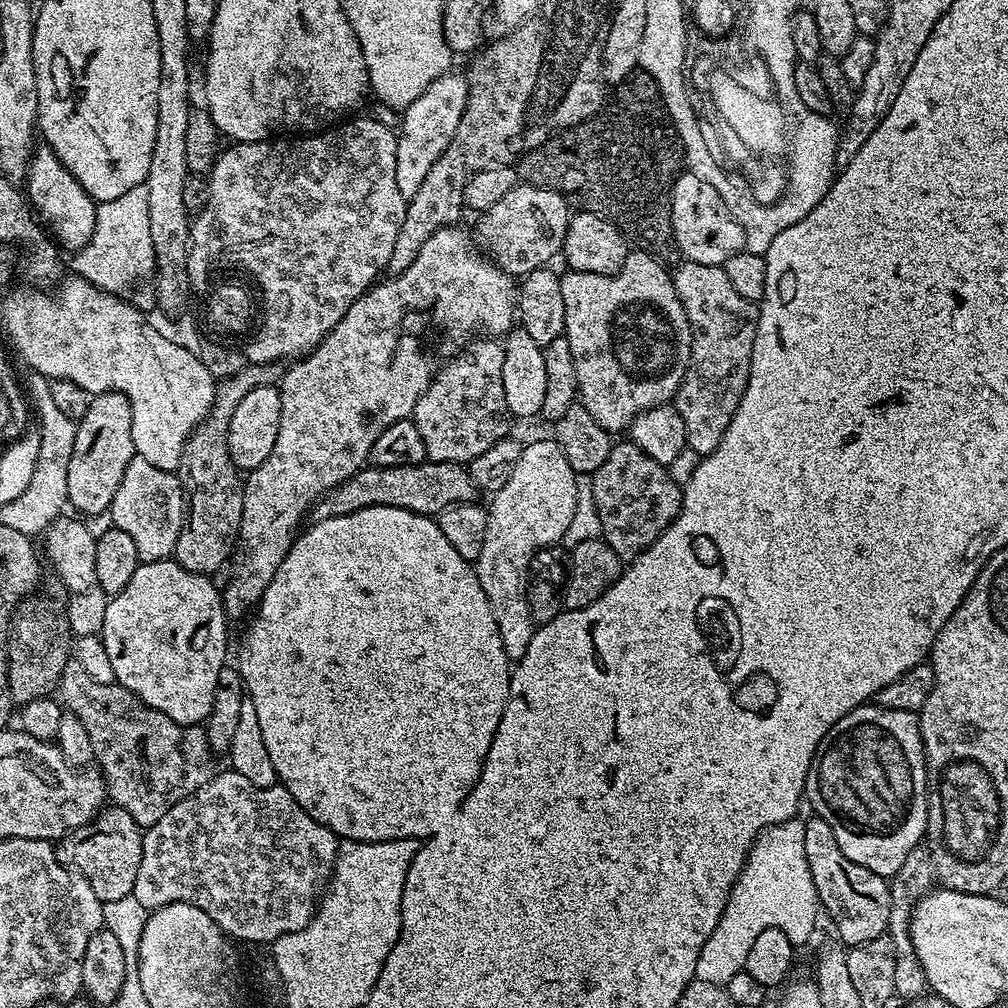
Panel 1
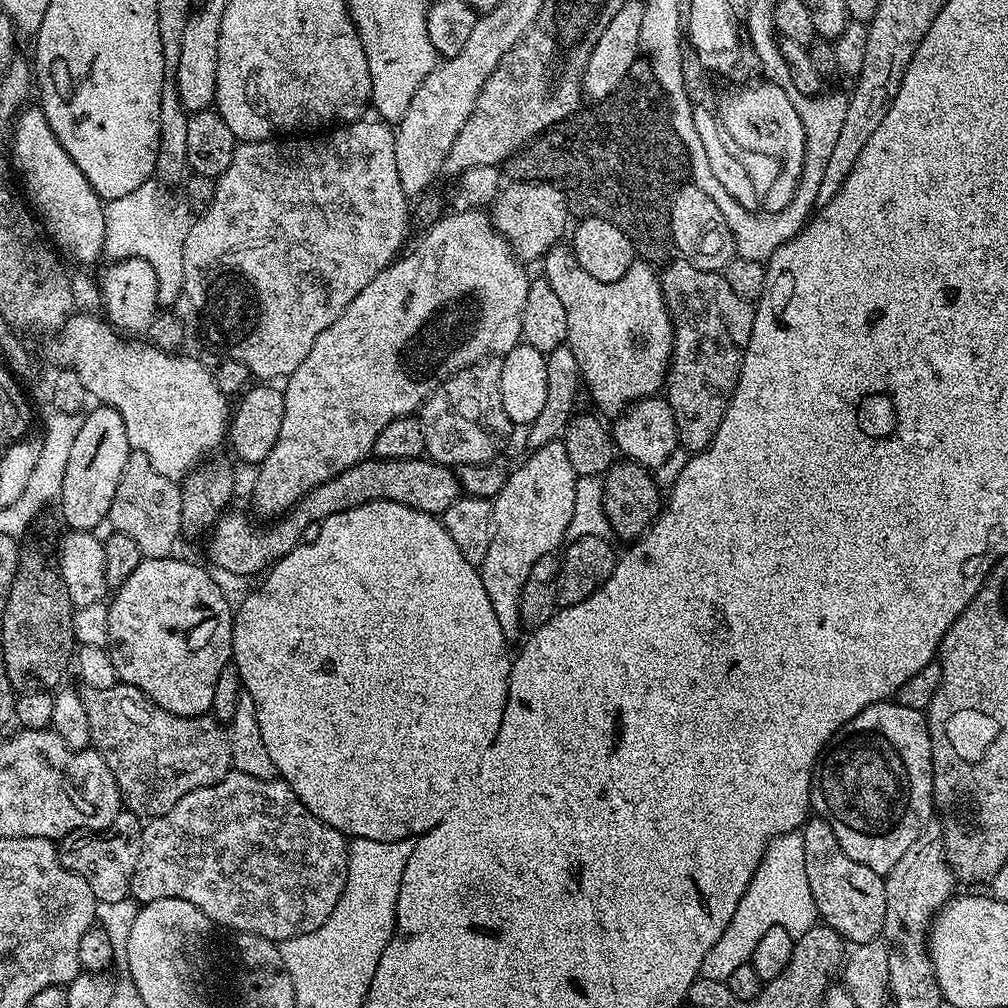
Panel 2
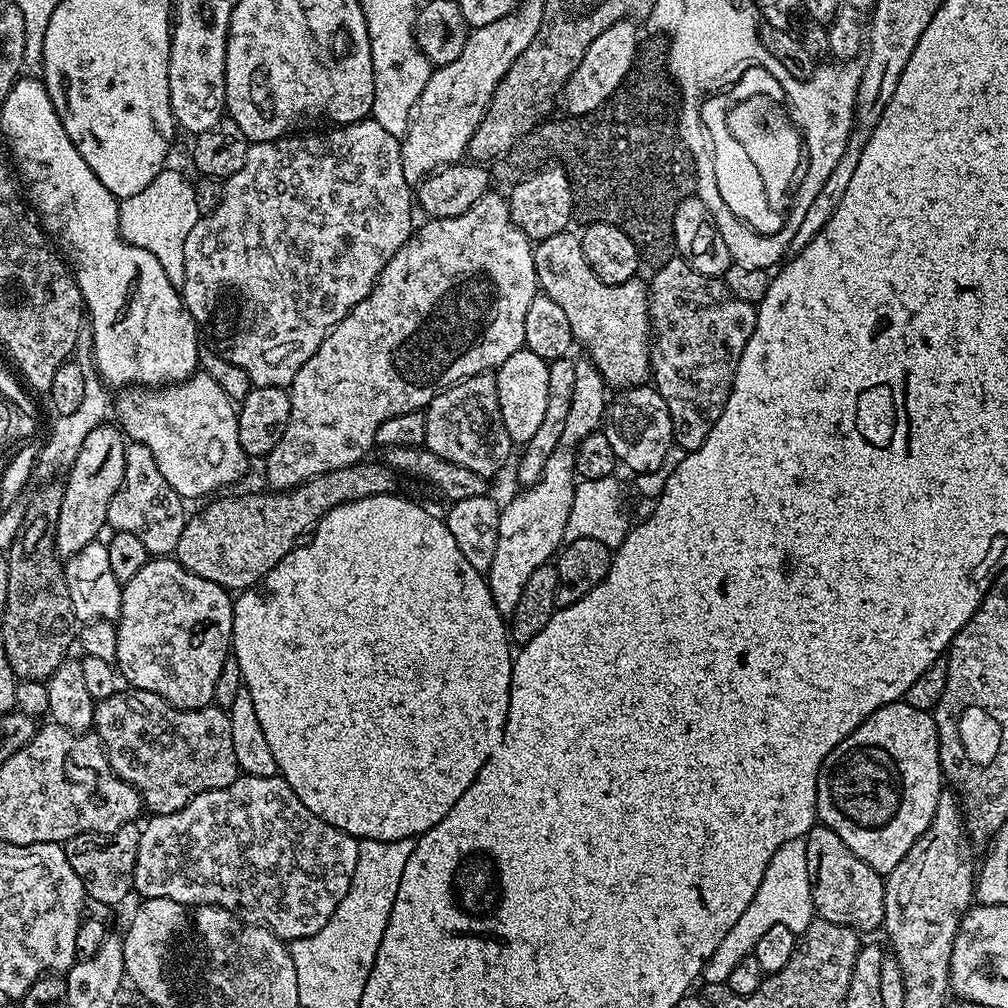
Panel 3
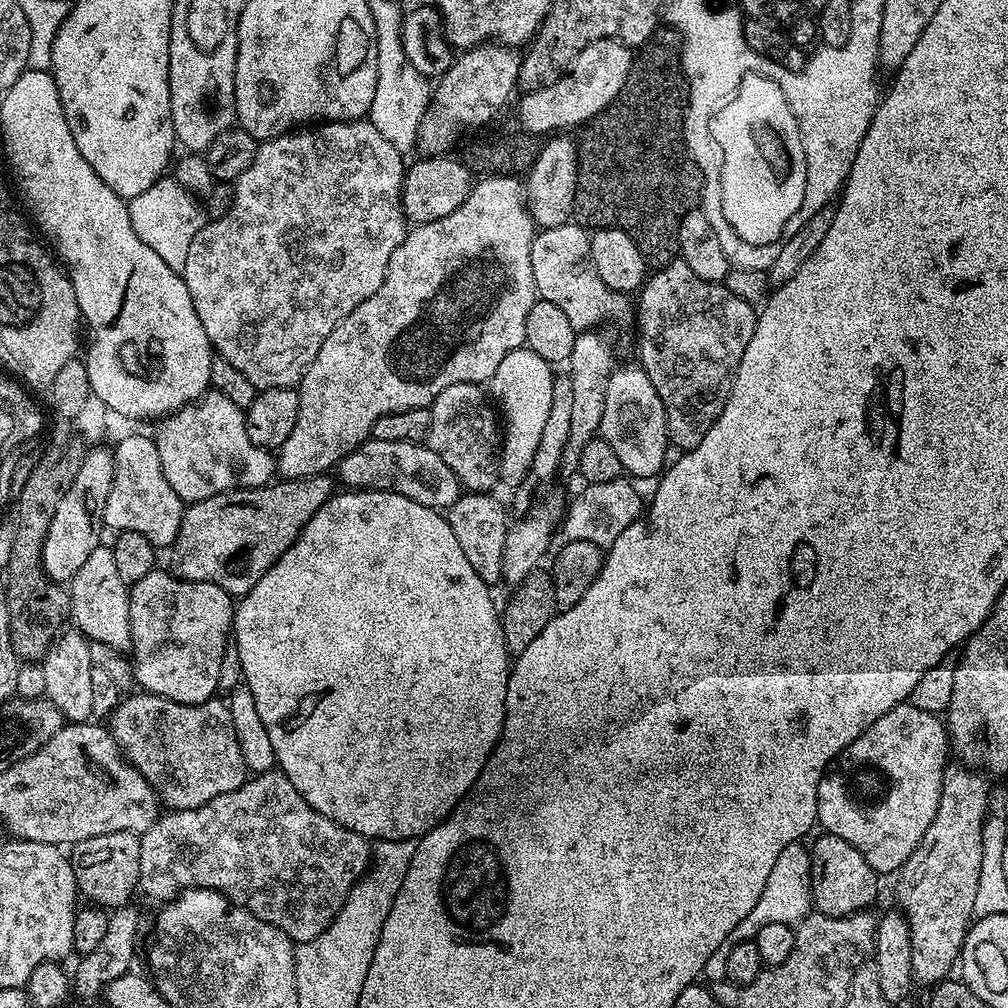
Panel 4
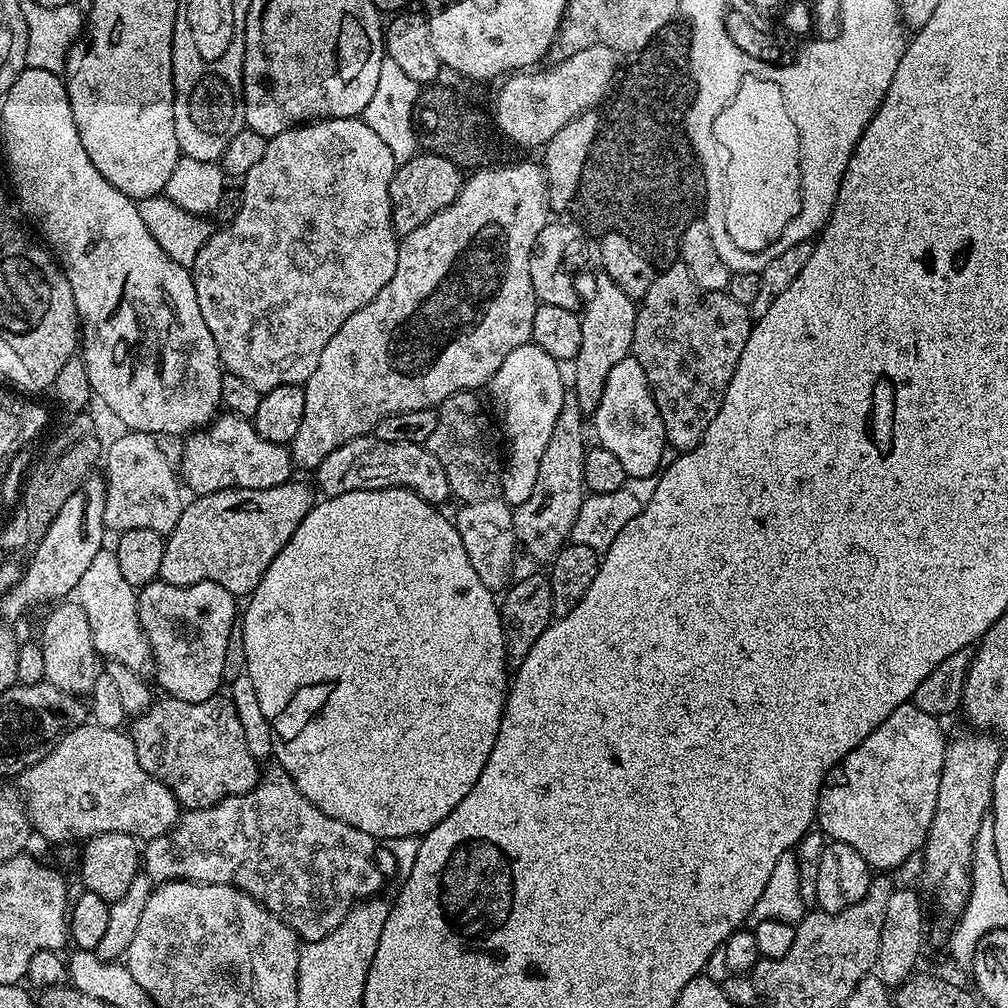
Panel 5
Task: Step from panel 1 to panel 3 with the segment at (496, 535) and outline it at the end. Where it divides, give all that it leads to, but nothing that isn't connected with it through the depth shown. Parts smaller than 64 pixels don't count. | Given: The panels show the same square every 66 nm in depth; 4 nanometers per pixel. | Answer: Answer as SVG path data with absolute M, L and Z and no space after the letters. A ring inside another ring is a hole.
M577 359L574 366L574 399L570 402L566 426L562 429L562 438L558 438L558 446L554 446L554 454L546 458L546 466L539 478L520 490L524 492L518 493L500 509L498 547L494 549L494 562L490 562L486 579L494 606L505 618L511 617L518 606L518 598L522 598L522 589L526 587L530 574L534 574L538 566L549 563L565 543L566 518L570 518L570 505L574 502L574 490L578 483L574 475L576 447L582 438L603 425L609 403L610 388L602 374L591 360Z

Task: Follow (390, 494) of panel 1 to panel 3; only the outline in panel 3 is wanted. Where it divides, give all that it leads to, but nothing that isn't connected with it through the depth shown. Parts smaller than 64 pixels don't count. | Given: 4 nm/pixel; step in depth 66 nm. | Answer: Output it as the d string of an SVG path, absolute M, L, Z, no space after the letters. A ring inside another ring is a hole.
M383 462L368 463L351 464L342 470L323 472L302 482L297 488L248 492L245 496L221 495L209 499L205 503L209 504L201 512L193 516L191 513L185 519L174 559L190 570L190 574L206 578L206 582L214 582L229 590L255 588L266 573L274 570L274 566L278 566L278 562L282 562L282 558L286 558L286 554L297 547L301 539L299 536L304 531L307 533L315 529L316 523L327 512L346 502L386 496L397 491L397 473Z

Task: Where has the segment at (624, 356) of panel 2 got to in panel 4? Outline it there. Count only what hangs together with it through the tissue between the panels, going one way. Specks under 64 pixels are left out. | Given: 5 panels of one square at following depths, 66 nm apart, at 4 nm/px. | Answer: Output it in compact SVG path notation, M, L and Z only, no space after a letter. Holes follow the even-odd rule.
M569 222L539 229L533 235L530 246L530 270L534 270L537 297L554 302L554 306L566 314L570 326L574 326L577 333L599 329L603 320L620 320L628 312L629 297L607 288L588 259L586 241L589 236L589 229Z

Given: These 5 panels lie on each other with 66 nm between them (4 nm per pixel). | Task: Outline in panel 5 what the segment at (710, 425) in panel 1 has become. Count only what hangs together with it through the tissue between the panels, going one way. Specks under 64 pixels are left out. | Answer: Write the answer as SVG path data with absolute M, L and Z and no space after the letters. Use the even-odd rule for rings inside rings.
M682 263L669 264L668 267L661 268L655 275L654 282L650 282L650 290L646 290L646 294L638 301L630 354L636 359L638 366L642 366L642 374L646 374L646 382L650 386L652 397L658 406L658 414L662 414L662 426L667 447L676 449L677 453L692 452L698 446L698 442L702 442L706 430L710 430L710 422L714 422L714 414L718 414L718 410L722 406L724 395L730 386L730 378L734 378L734 370L742 358L742 350L746 350L746 342L752 333L754 317L749 305L734 302L734 298L730 298L728 291L702 290L702 286L698 286L698 282L694 282L694 278L690 278L690 270L686 270L686 266Z

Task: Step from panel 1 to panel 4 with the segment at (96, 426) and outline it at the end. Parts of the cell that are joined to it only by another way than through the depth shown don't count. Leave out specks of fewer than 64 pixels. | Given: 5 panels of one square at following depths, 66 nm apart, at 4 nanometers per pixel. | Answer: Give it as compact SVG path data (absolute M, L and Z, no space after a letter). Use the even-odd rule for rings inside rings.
M92 446L83 453L82 466L74 477L74 486L62 494L58 510L54 510L54 522L46 530L46 542L42 546L42 572L47 579L67 585L82 570L82 562L99 547L99 530L104 526L106 498L110 498L110 486L114 486L114 458L111 447Z

